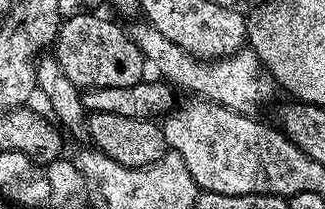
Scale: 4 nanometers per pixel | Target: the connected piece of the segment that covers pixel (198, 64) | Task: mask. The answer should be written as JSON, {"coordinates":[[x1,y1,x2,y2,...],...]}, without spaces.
{"coordinates":[[141,22,130,28,130,35,142,50,145,61,157,68,159,79,175,86,177,89,192,92,197,97,211,100,214,104,221,104,235,112,245,114,255,113,259,104,264,104,275,92,278,92,278,85,272,75,266,71,260,59,251,48,245,46,239,52,230,54,221,60,200,60,194,54,182,50,166,38,152,24]]}

